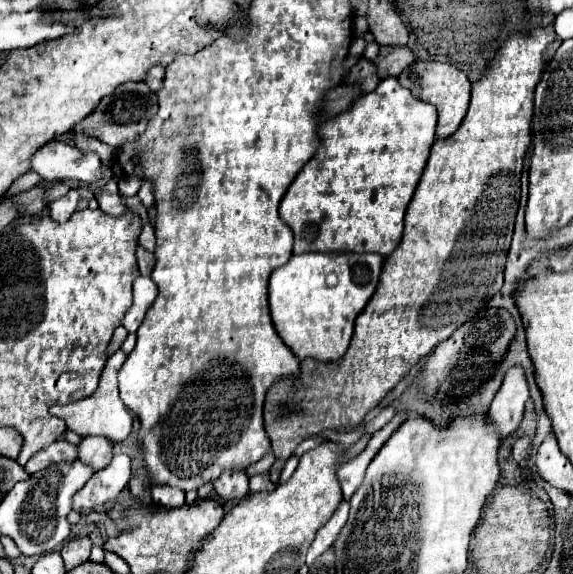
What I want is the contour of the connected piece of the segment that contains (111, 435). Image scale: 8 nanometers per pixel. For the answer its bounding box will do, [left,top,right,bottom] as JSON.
[50,350,134,442]

